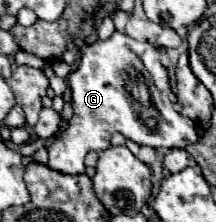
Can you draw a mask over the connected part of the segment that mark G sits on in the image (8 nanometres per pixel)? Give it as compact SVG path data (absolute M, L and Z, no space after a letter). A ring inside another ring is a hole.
M113 32L107 40L95 40L89 44L83 54L79 68L69 74L69 88L71 88L71 106L73 106L73 120L69 128L61 134L61 138L49 148L49 162L47 166L61 174L83 174L83 158L89 150L107 150L109 140L115 132L121 132L127 140L135 144L149 146L149 148L185 148L197 140L195 124L189 118L183 118L173 104L169 102L169 76L163 64L159 62L159 48L151 42L139 42L129 38L127 34ZM131 70L137 70L145 80L155 82L155 88L161 94L159 114L161 120L157 122L155 130L149 130L145 124L137 122L133 116L133 106L129 102L129 92L125 90L125 80Z

